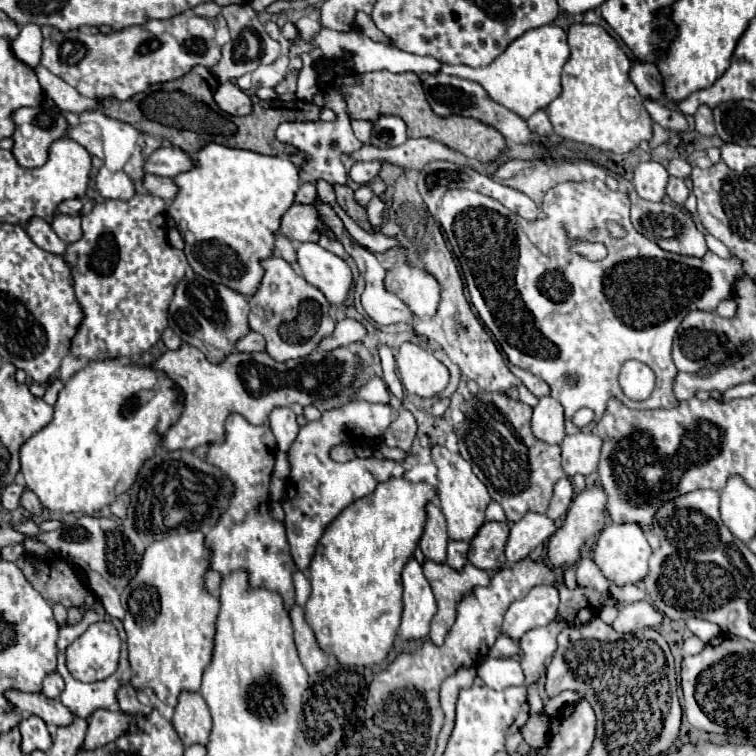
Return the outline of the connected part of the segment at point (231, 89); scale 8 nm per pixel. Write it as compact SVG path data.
M225 82L217 88L215 92L215 100L217 104L227 112L227 114L233 114L233 116L247 116L253 112L253 102L251 102L251 96L245 94L237 84L233 82Z

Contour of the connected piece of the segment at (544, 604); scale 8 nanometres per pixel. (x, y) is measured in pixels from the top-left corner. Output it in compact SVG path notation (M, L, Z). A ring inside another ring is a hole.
M535 586L525 598L515 600L505 612L501 634L519 640L527 630L555 620L559 594L553 586Z

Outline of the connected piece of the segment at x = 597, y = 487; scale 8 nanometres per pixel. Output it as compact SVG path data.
M595 482L593 486L587 486L583 492L579 492L571 506L569 512L563 520L563 526L559 528L559 532L553 534L551 542L549 542L549 562L555 568L563 568L563 566L573 566L579 556L581 556L581 546L585 544L585 540L597 532L603 530L605 526L605 504L607 504L607 494L603 490L603 486L599 482Z

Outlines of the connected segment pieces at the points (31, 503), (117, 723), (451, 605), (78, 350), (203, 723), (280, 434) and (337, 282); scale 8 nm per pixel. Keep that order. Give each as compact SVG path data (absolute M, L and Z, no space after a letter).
M25 488L23 494L21 494L21 506L23 506L27 512L31 512L33 516L41 514L41 502L39 502L39 498L37 498L29 488Z
M99 708L89 718L89 730L83 742L83 748L99 748L103 744L109 744L111 740L117 740L131 724L133 714L127 714L123 710L105 710Z
M425 560L423 574L429 580L437 600L437 614L431 620L429 638L435 644L443 644L445 634L455 622L457 602L473 586L487 586L489 574L485 570L475 568L473 564L465 564L461 570L455 570L447 564L439 564L433 560Z
M135 194L131 200L107 200L107 202L101 202L101 204L95 204L93 210L89 214L83 216L83 238L69 244L67 250L65 250L65 260L71 268L71 276L75 280L75 296L77 296L77 302L83 310L83 322L79 324L77 328L77 334L73 336L71 340L71 354L75 358L85 358L85 360L105 360L105 358L119 358L119 356L135 356L135 354L143 354L145 350L149 350L159 338L161 338L161 332L165 330L167 326L167 310L169 310L169 302L173 298L173 292L175 292L175 284L185 276L185 270L187 270L187 258L185 258L185 252L183 250L175 250L169 242L167 242L167 218L165 218L165 206L167 202L157 198L157 196L151 196L151 194Z
M181 692L173 714L173 726L185 746L207 744L211 732L211 714L199 692Z
M279 406L279 408L275 408L271 412L269 422L271 422L271 430L273 430L275 438L277 438L277 448L281 452L287 452L289 446L293 444L297 432L299 432L295 412L289 406Z
M303 242L297 248L297 264L301 276L319 288L331 304L343 304L351 288L351 268L333 252L321 248L317 242Z

